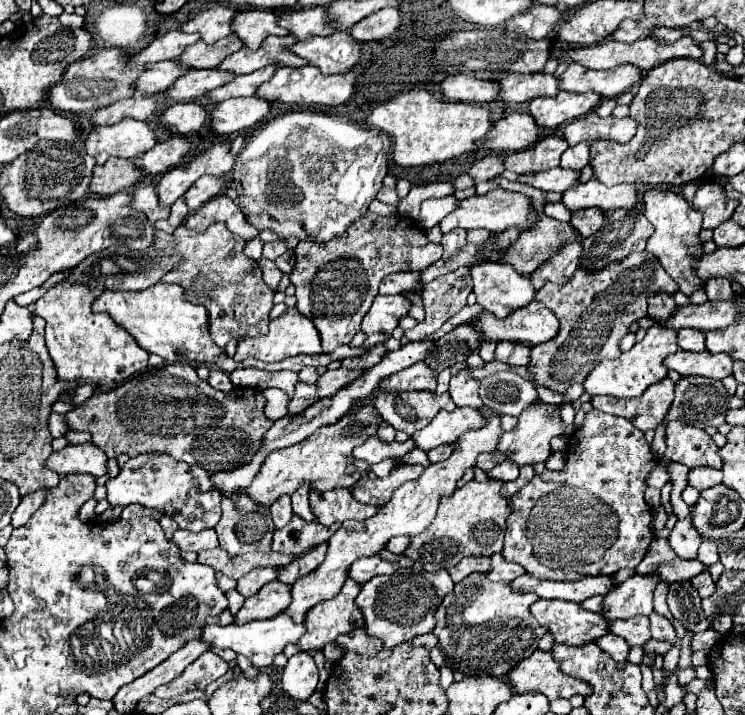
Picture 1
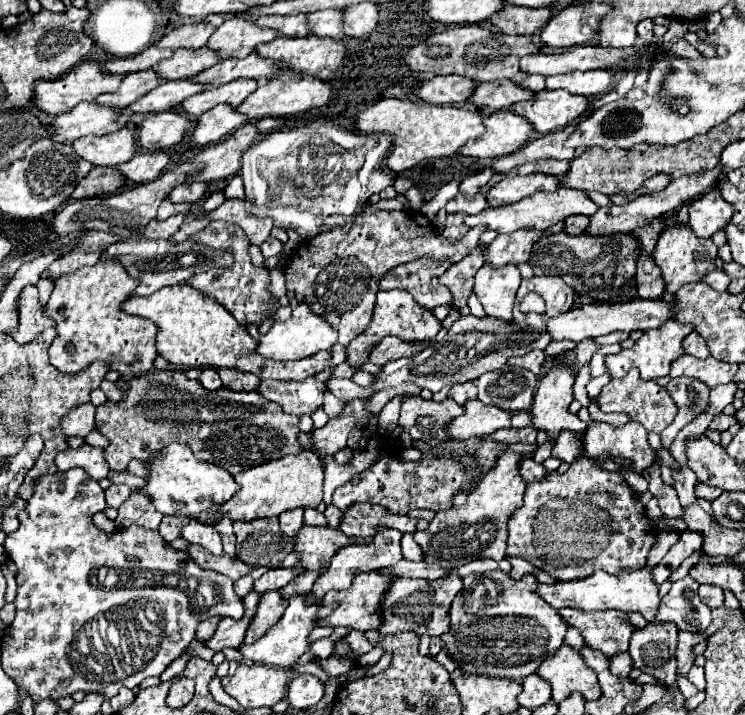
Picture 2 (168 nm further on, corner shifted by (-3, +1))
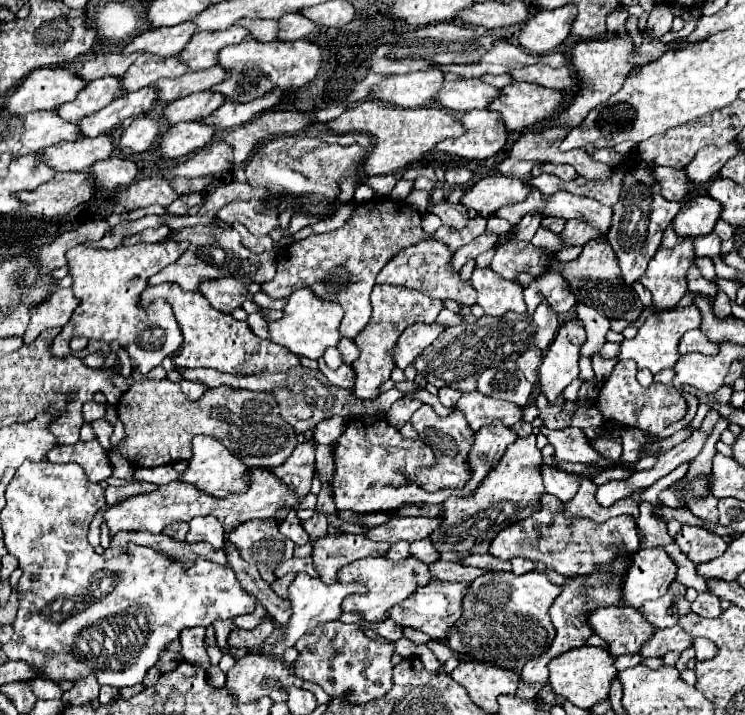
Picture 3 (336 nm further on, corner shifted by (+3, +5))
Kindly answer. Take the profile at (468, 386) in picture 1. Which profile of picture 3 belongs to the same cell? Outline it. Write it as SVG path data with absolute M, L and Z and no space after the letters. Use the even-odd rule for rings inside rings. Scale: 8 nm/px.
M440 388L438 390L438 398L440 398L440 402L444 404L444 406L448 406L448 408L454 408L456 406L456 400L462 396L462 392L460 390L454 390L454 388Z

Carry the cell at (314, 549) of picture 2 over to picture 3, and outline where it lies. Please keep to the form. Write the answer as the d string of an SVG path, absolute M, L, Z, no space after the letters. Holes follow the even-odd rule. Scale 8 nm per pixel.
M342 534L342 536L326 536L314 540L314 566L320 572L322 582L336 584L338 572L346 564L368 558L368 556L386 556L390 552L390 544L374 542L366 536Z

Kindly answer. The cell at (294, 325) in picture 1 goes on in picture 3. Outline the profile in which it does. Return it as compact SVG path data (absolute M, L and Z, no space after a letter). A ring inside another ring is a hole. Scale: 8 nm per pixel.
M300 288L290 294L284 306L284 316L280 322L270 322L270 340L276 344L288 348L290 352L306 358L320 358L326 348L338 346L342 340L338 326L344 318L344 308L338 302L330 302L324 298L318 298L310 288Z

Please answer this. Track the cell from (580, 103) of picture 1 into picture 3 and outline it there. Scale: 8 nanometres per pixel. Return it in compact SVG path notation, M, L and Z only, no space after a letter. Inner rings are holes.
M512 82L502 94L490 102L488 110L496 110L506 130L526 130L550 120L562 104L562 94L530 82Z

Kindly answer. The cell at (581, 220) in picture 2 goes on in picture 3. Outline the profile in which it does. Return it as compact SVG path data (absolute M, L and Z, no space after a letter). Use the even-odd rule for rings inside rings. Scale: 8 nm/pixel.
M544 216L542 222L540 222L542 228L548 228L548 230L554 232L554 234L560 234L560 232L564 230L564 224L566 224L566 222L562 222L562 218L550 218L550 216Z

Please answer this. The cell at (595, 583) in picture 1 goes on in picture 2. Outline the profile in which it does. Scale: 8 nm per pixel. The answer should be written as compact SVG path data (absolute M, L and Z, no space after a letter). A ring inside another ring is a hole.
M646 568L618 574L618 576L596 570L594 574L590 574L588 578L582 578L582 580L554 582L552 584L552 606L554 608L572 606L578 610L604 610L604 608L616 608L622 612L638 610L650 622L658 612L660 600L658 600L658 586L652 582L650 570L646 570Z

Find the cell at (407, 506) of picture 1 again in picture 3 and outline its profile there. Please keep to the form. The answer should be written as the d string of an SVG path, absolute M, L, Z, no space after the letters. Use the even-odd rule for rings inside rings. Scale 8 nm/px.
M396 542L392 546L392 552L388 554L392 560L404 560L410 556L410 544L408 542Z

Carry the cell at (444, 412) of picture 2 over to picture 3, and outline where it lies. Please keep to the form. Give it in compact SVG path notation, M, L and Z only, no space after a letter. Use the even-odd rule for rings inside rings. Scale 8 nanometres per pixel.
M424 404L420 406L414 414L412 414L412 426L418 432L418 436L422 438L422 442L426 446L432 448L434 456L436 456L436 464L432 468L420 468L416 470L416 482L418 486L422 486L428 492L436 492L436 490L446 490L446 488L464 488L466 482L472 478L472 470L468 466L468 452L474 444L474 432L468 426L468 422L464 420L462 412L454 410L450 416L440 418L432 406Z

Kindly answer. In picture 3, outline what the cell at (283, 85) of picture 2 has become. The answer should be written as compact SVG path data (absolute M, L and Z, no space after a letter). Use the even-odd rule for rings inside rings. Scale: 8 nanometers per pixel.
M274 90L254 102L246 102L246 104L238 104L238 102L224 102L224 106L220 106L214 114L210 114L208 118L204 118L204 122L208 126L214 128L234 128L234 126L242 126L246 122L250 122L254 116L258 116L262 110L270 110L274 108L282 98L280 90Z

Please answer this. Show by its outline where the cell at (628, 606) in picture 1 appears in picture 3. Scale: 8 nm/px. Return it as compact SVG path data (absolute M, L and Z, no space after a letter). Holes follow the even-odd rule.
M682 526L682 530L676 536L678 546L682 552L692 560L692 562L708 562L726 552L726 542L722 536L708 532L704 528L692 528L692 526Z

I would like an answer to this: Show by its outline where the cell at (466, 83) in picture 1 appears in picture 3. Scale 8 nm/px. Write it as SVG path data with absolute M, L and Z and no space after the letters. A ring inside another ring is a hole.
M436 70L408 72L382 80L372 88L372 98L402 106L402 108L420 108L432 104L434 94L440 90L444 82L444 74Z

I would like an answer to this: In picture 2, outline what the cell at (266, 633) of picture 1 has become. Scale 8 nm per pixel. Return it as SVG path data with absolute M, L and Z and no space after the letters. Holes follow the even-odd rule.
M292 596L288 600L288 608L286 614L262 636L258 638L254 644L240 644L238 650L244 654L244 658L256 662L256 664L266 664L266 666L282 666L288 668L296 662L298 656L302 656L304 652L308 652L308 634L314 628L314 620L322 618L324 614L330 614L332 608L320 608L318 604L304 604L304 596Z

